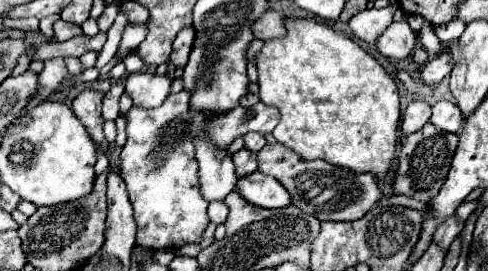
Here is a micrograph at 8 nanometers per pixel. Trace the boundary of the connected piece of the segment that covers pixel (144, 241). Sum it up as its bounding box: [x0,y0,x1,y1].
[120,91,280,249]

